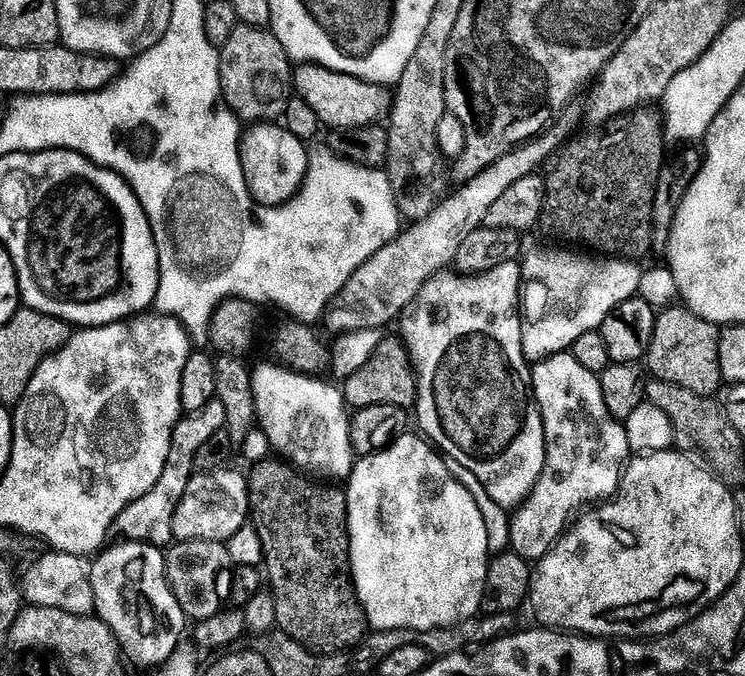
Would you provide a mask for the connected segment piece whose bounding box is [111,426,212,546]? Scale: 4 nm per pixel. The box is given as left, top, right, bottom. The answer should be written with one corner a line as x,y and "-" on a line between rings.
177,426
172,431
172,445
166,462
166,470
162,470
162,478
142,498
138,498
114,522
111,535
124,542
137,544
154,544
157,546
171,545
174,537
172,523
174,514
186,494
186,486
190,486
196,467
196,451
212,437
205,428
186,428

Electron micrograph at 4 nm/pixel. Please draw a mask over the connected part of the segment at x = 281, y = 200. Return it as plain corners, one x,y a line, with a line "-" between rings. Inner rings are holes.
279,123
257,124
254,140
250,142
254,154
260,158
252,158
252,164
244,164
244,173
247,174
248,188
257,204
267,204
269,208
279,208
287,204
302,191
304,180
308,176
310,163
309,149
304,149
304,144
292,132
280,128

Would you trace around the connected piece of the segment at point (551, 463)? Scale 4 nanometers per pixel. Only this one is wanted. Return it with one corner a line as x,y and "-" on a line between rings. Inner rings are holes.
568,352
547,356
532,368
532,394
544,419
548,463
530,502
523,505
521,516
511,521
510,548
523,560
538,562
564,536
575,508
611,501
619,493
630,449
624,424
606,410
599,375
586,370

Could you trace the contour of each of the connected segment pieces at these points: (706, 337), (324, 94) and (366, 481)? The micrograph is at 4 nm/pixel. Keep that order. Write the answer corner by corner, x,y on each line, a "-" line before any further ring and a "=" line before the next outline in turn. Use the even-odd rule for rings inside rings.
687,306
679,307
668,308
657,315
646,365
657,380
677,384
699,396
715,397
720,384
725,383
718,358
721,329
691,312
=
301,63
294,72
294,92
308,103
308,108
320,120
325,120
332,130
345,130
353,128
366,128
381,123
383,116
389,113
388,92
383,84
374,84
370,80
359,80
350,74
335,72
329,68
323,68
320,64
=
405,434
387,448
361,455
346,481
352,580
369,629
377,632
453,628
481,611
490,553
482,510
451,476
445,457
423,435

